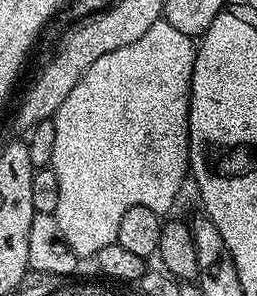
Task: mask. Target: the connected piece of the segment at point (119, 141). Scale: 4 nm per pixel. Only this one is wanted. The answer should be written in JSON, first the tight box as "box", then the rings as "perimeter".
{"box":[51,18,197,258],"perimeter":[[[162,18],[155,22],[155,26],[151,26],[151,30],[147,30],[147,34],[143,34],[143,38],[131,42],[131,46],[111,50],[111,54],[103,54],[103,58],[91,62],[91,66],[85,71],[83,78],[79,78],[79,82],[75,82],[75,90],[71,90],[71,94],[67,94],[67,98],[63,98],[57,115],[52,117],[51,120],[51,125],[53,124],[53,162],[51,162],[51,169],[59,184],[59,202],[55,215],[59,222],[59,230],[67,242],[67,246],[71,246],[71,250],[75,250],[78,258],[96,257],[97,252],[103,250],[103,246],[116,244],[119,222],[123,222],[123,214],[127,214],[127,210],[131,210],[131,206],[147,206],[147,210],[158,214],[166,214],[165,212],[172,210],[173,203],[176,202],[177,195],[181,192],[181,183],[187,180],[190,175],[189,95],[191,94],[191,74],[193,73],[196,57],[197,50],[194,37],[182,34],[180,30],[175,30],[175,26],[171,26]]]}

